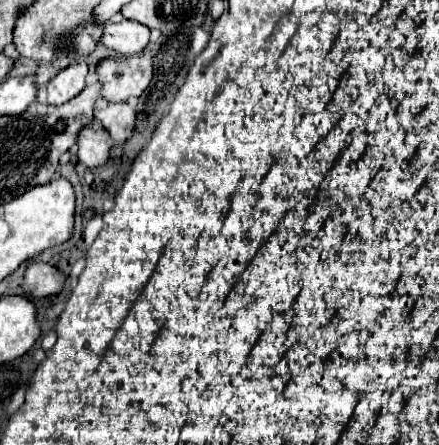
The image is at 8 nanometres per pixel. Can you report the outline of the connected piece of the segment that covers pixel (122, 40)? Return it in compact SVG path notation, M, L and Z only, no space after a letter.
M123 19L123 21L107 23L101 43L105 47L111 47L113 51L117 51L117 55L129 57L129 55L141 53L149 45L149 35L151 35L151 31L145 25Z

